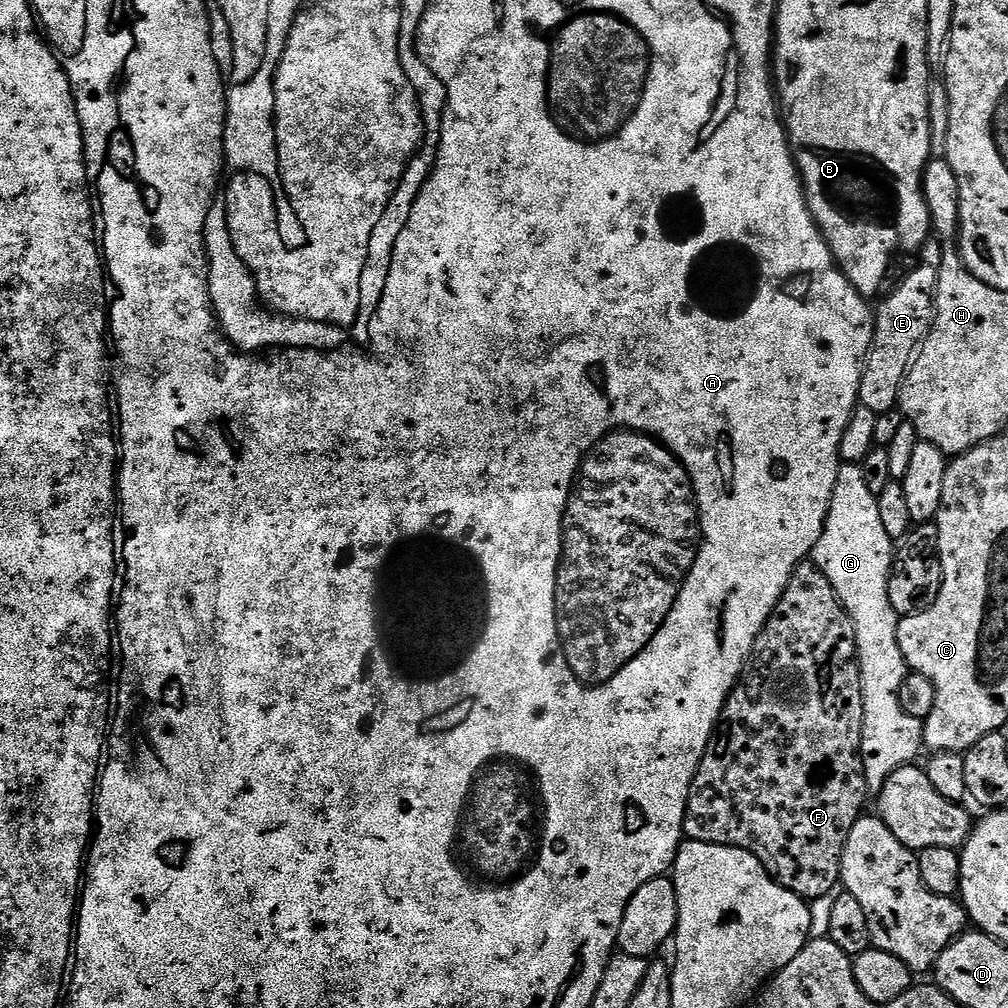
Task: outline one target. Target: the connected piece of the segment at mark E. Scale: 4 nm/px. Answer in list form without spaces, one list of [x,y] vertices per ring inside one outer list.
[[[929,239],[918,253],[920,265],[910,269],[905,274],[904,281],[881,302],[880,309],[875,309],[872,345],[864,363],[859,403],[865,404],[878,414],[891,412],[897,407],[904,377],[912,367],[918,349],[928,336],[933,320],[936,319],[936,283],[945,253],[945,249],[940,248],[939,243],[941,244],[939,239]]]

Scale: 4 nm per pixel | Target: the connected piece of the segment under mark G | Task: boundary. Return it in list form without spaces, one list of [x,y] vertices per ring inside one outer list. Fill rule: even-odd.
[[[841,463],[822,538],[818,538],[810,557],[811,563],[826,574],[840,605],[854,622],[864,703],[860,753],[864,777],[872,794],[879,794],[886,778],[890,778],[894,770],[913,763],[924,748],[924,721],[910,718],[906,710],[902,710],[902,702],[898,702],[898,690],[902,690],[902,682],[910,669],[902,658],[902,646],[898,646],[900,617],[894,606],[890,606],[888,576],[892,573],[894,542],[890,534],[886,534],[886,526],[882,526],[876,498],[866,487],[863,467]]]

